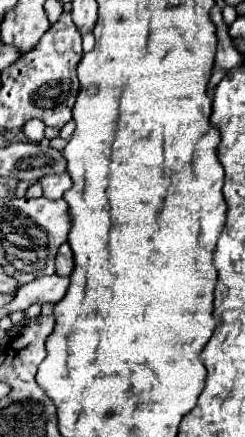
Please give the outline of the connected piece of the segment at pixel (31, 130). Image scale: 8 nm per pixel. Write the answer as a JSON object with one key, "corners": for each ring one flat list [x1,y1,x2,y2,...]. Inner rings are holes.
{"corners":[[37,119,29,121,29,123,23,127,23,135,25,135,29,141,33,141,33,143,41,143,41,139,43,139,43,123,37,121]]}

